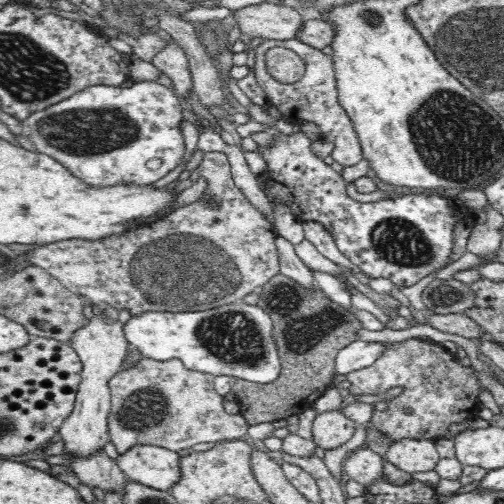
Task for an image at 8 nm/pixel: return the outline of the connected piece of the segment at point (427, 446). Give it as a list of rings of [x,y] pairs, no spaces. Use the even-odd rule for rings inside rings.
[[[400,438],[388,446],[385,457],[400,470],[417,473],[434,469],[440,456],[433,441],[424,438]]]

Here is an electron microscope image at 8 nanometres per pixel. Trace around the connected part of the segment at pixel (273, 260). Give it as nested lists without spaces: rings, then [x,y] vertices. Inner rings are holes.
[[[206,152],[196,169],[206,180],[206,188],[198,200],[156,219],[156,222],[140,226],[138,230],[126,234],[120,232],[120,236],[108,236],[98,242],[74,238],[40,245],[29,252],[30,264],[46,270],[86,302],[114,306],[116,310],[128,308],[132,315],[144,310],[184,312],[218,308],[254,294],[279,273],[278,251],[274,244],[276,230],[236,187],[224,153]]]

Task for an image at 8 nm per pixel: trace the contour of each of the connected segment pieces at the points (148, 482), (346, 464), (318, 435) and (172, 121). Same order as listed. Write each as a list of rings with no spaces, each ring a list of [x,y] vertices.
[[[138,443],[118,454],[115,461],[130,481],[160,491],[169,491],[180,479],[180,455],[173,450]]]
[[[354,448],[350,456],[342,460],[342,468],[346,477],[356,482],[370,486],[375,479],[382,475],[382,456],[365,448]]]
[[[342,408],[320,412],[313,420],[312,434],[315,444],[324,450],[338,448],[354,436],[356,422],[343,413]]]
[[[144,81],[134,83],[131,88],[100,84],[88,86],[88,88],[70,95],[70,98],[65,98],[44,110],[32,113],[26,120],[21,121],[21,125],[23,135],[37,148],[37,152],[48,154],[48,156],[52,156],[52,159],[58,158],[58,162],[62,162],[62,164],[64,164],[76,178],[80,178],[82,182],[86,182],[86,184],[90,184],[90,186],[94,186],[94,188],[106,188],[106,186],[118,186],[118,184],[134,184],[138,187],[148,186],[156,182],[156,180],[164,178],[164,176],[179,166],[182,161],[182,155],[185,153],[184,138],[182,137],[182,130],[180,129],[182,122],[184,122],[182,106],[180,105],[180,100],[176,97],[176,93],[157,82]]]

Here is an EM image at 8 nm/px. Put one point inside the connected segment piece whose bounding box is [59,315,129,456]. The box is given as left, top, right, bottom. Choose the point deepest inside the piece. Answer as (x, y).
(101, 345)

